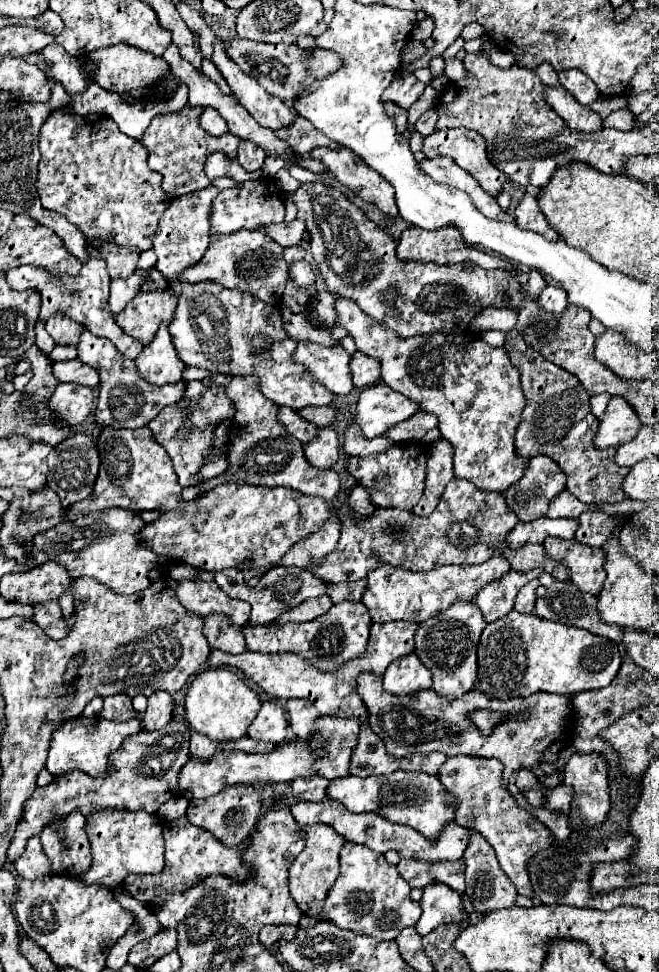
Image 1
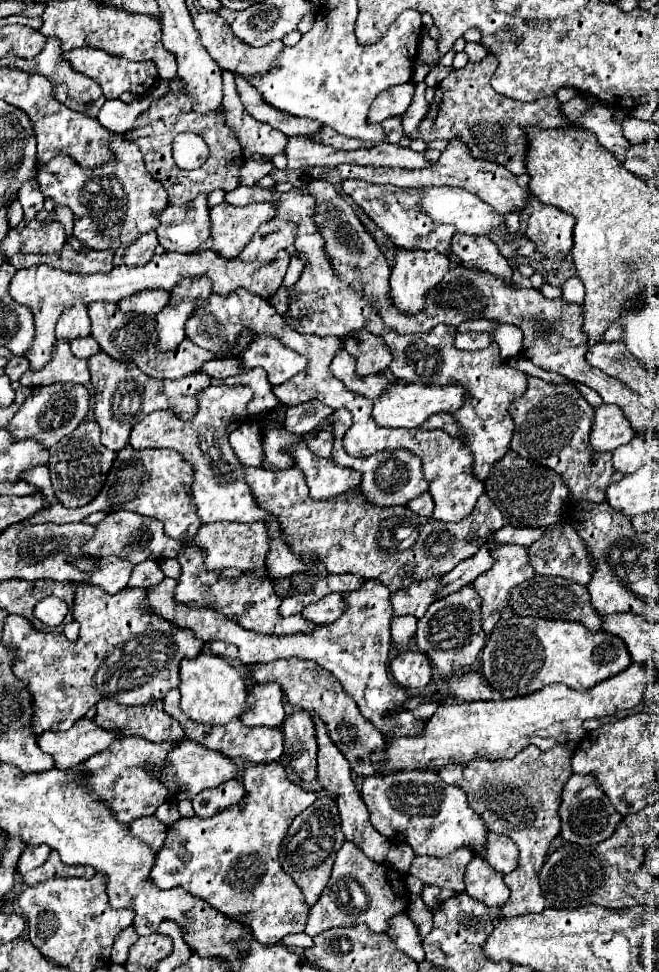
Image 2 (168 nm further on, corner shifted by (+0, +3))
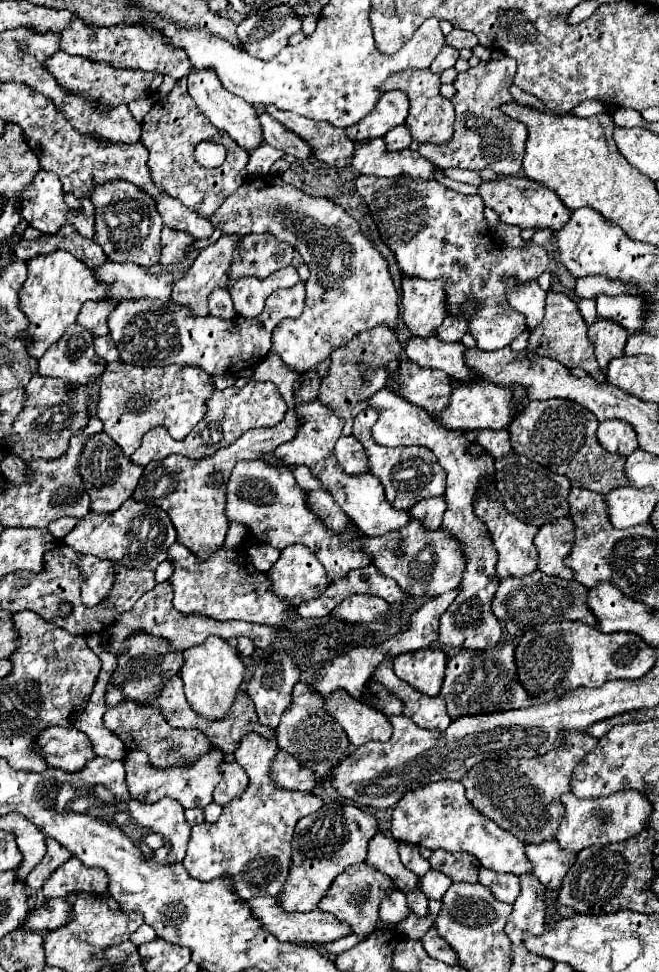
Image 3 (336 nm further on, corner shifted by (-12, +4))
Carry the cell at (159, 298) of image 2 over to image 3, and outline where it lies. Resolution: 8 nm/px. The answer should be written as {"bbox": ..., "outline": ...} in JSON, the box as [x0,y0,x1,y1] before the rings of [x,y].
{"bbox":[94,261,172,301],"outline":[[[108,261],[100,269],[94,271],[96,277],[110,285],[110,299],[160,299],[170,301],[172,291],[172,273],[146,273],[140,265],[132,263],[114,263]]]}

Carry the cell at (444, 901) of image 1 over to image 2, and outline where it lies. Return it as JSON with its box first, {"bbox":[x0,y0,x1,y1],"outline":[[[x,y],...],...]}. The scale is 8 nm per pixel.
{"bbox":[422,884,440,908],"outline":[[[424,884],[424,888],[422,888],[422,900],[424,900],[424,904],[426,904],[428,908],[432,908],[432,906],[438,906],[438,904],[436,904],[436,898],[438,898],[438,894],[440,894],[440,888],[438,888],[438,886]]]}

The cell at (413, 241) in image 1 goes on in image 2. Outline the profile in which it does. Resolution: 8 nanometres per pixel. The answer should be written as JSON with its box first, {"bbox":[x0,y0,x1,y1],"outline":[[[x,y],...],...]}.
{"bbox":[390,250,450,316],"outline":[[[398,250],[396,262],[390,274],[390,298],[392,304],[406,316],[414,316],[426,306],[426,294],[428,290],[436,288],[444,274],[450,268],[450,260],[436,252],[422,252],[422,250]]]}

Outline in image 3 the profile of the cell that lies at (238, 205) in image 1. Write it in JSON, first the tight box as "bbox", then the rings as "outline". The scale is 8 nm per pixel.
{"bbox":[172,235,240,317],"outline":[[[222,235],[216,243],[204,247],[198,253],[198,257],[194,259],[194,263],[188,269],[186,277],[174,281],[172,299],[178,305],[184,305],[186,309],[190,309],[192,315],[206,317],[208,315],[208,295],[212,293],[212,289],[228,287],[228,265],[232,263],[232,253],[236,253],[236,245],[240,245],[240,237],[224,237]]]}

